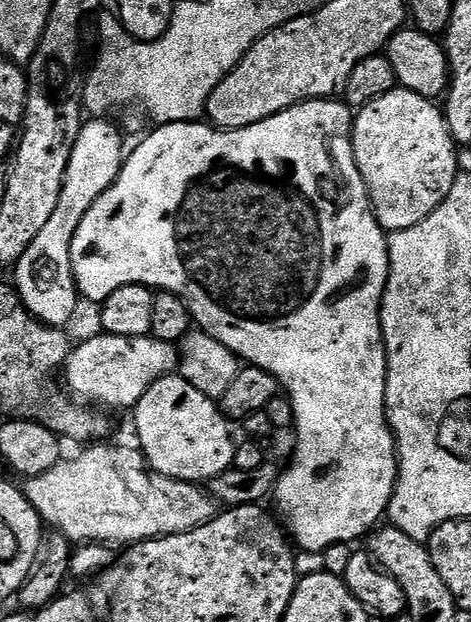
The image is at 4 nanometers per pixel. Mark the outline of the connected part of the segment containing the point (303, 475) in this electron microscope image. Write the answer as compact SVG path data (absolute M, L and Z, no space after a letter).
M334 98L299 102L268 120L260 120L239 130L219 130L202 120L158 126L131 154L129 151L125 155L118 179L99 196L92 208L88 208L72 240L74 282L85 301L87 298L95 304L104 303L112 292L116 292L116 288L125 286L148 286L158 292L180 296L186 302L197 329L220 340L220 344L224 344L224 348L231 350L243 363L277 378L279 387L284 388L294 409L292 430L298 433L298 443L294 446L290 467L279 473L272 502L278 505L277 517L293 545L308 553L323 553L332 545L354 544L357 538L365 539L389 511L390 497L398 483L398 444L386 419L386 345L382 339L382 297L390 271L390 244L387 231L374 215L360 168L356 168L351 133L351 107L345 101Z

